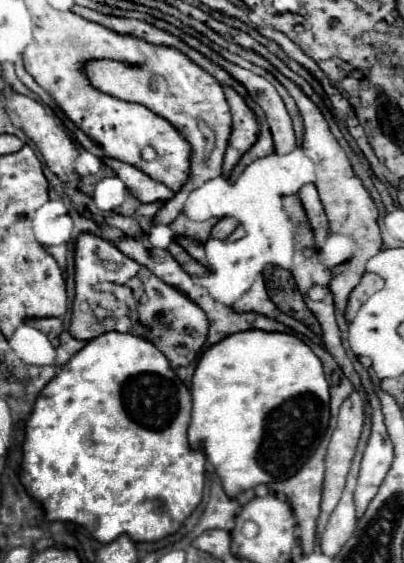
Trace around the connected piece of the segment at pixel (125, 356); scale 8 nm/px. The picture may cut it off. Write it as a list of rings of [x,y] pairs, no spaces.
[[[105,332],[93,340],[89,340],[83,350],[79,350],[65,366],[59,368],[59,374],[41,390],[35,400],[33,412],[25,424],[25,442],[23,442],[23,462],[21,462],[21,482],[27,492],[47,510],[47,518],[51,522],[65,520],[77,522],[85,526],[95,540],[107,544],[113,542],[119,534],[129,534],[135,542],[155,542],[169,534],[175,534],[183,520],[201,504],[203,486],[205,486],[205,450],[193,448],[187,440],[187,426],[191,416],[191,392],[177,378],[175,370],[167,362],[165,354],[145,338],[121,332]]]

